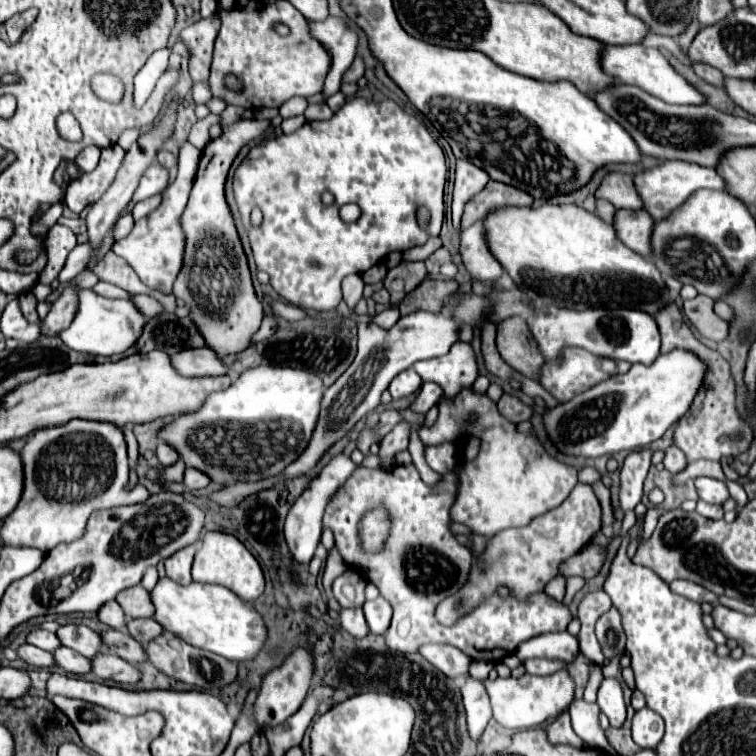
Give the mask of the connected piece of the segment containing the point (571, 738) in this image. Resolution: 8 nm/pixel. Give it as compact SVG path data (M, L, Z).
M563 712L559 714L547 728L547 740L551 744L571 744L571 746L585 746L581 742L581 738L573 732L571 728L571 722L569 722L569 712Z

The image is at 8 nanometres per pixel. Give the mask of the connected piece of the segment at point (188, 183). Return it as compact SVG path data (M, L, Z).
M185 142L181 146L179 174L177 174L175 182L171 186L167 186L167 190L163 192L163 202L159 204L159 208L153 210L147 218L135 222L135 228L127 238L113 244L113 252L123 256L127 260L127 264L131 264L131 268L137 272L137 276L141 278L143 284L147 284L149 288L161 290L165 294L171 292L173 282L177 280L177 274L181 272L181 266L183 266L185 232L181 228L181 214L185 212L185 206L187 206L187 198L189 198L189 192L193 186L199 156L201 156L201 152L195 150L193 144Z

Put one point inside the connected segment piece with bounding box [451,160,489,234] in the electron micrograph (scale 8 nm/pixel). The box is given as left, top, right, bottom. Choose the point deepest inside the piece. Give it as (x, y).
(469, 180)

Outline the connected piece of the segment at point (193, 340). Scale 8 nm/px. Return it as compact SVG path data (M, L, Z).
M159 314L147 320L141 338L123 354L165 350L167 354L177 354L187 348L205 348L207 342L191 318L177 318L175 314Z

